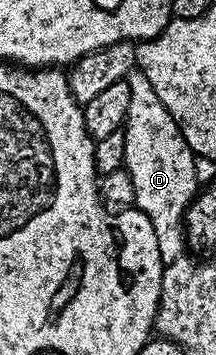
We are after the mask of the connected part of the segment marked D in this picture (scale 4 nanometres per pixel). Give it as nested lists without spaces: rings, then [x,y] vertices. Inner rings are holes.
[[[139,68],[131,70],[126,81],[130,84],[130,108],[128,121],[123,127],[126,148],[124,149],[123,168],[127,170],[134,188],[134,206],[141,210],[154,224],[154,232],[158,236],[158,252],[160,259],[166,264],[181,257],[186,250],[186,231],[184,229],[184,214],[198,193],[198,175],[196,173],[197,157],[186,144],[178,124],[174,124],[174,116],[166,112],[162,100],[154,93],[150,80],[146,80],[146,72]]]

